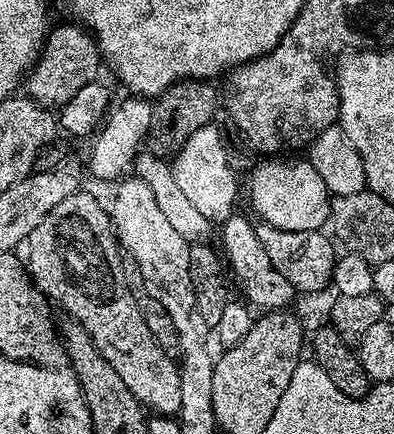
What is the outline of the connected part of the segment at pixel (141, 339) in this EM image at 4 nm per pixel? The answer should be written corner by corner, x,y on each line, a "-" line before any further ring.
85,192
67,195
31,231
27,242
29,275
54,306
62,305
69,312
66,314
91,335
99,355
115,367
119,379
127,383
142,407
157,415
180,414
183,387
178,362
174,358
172,361
170,350
155,343
155,335
147,331
147,323
143,323
143,315
139,315
139,307
125,282
123,253
110,214
106,206
104,209

